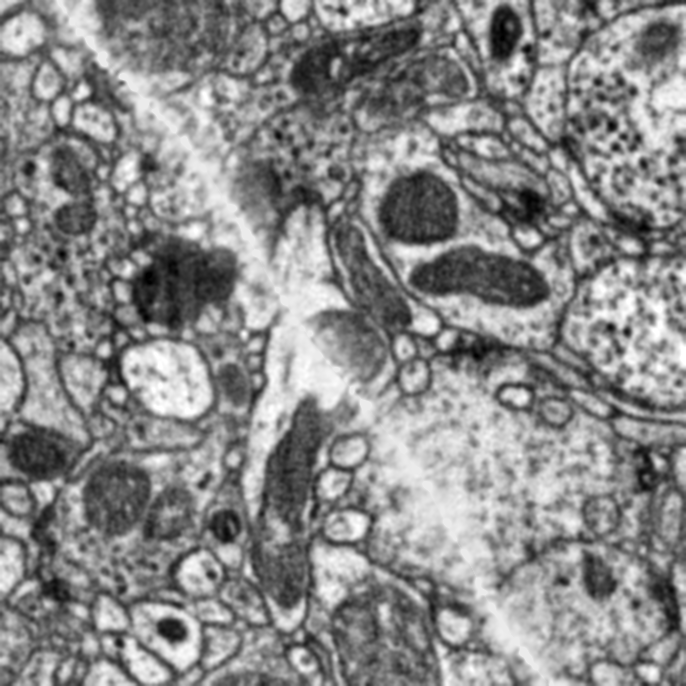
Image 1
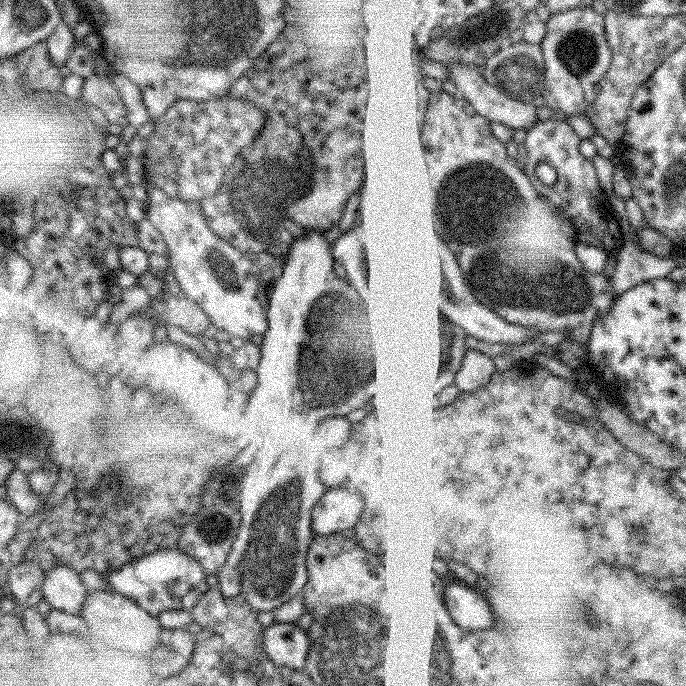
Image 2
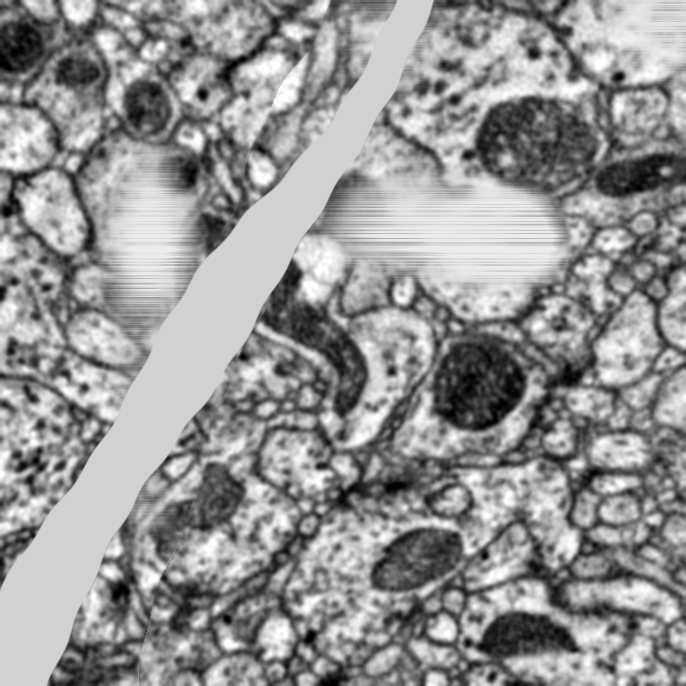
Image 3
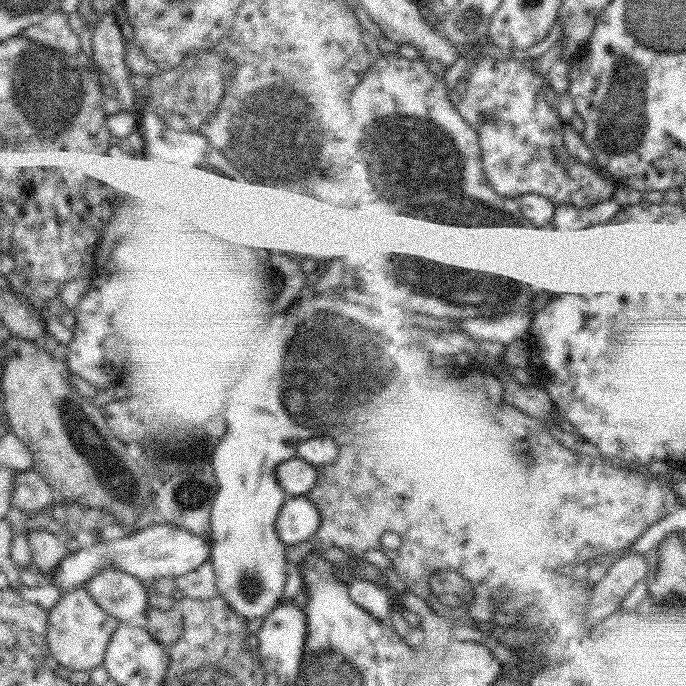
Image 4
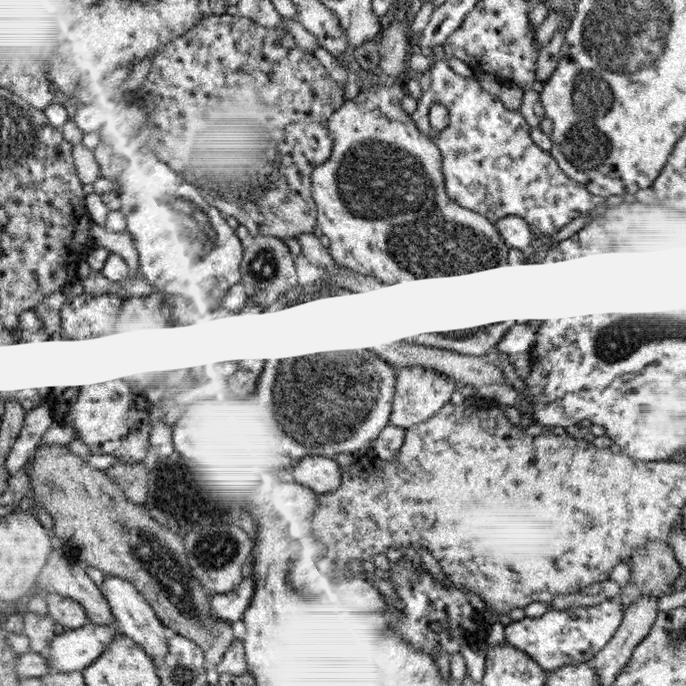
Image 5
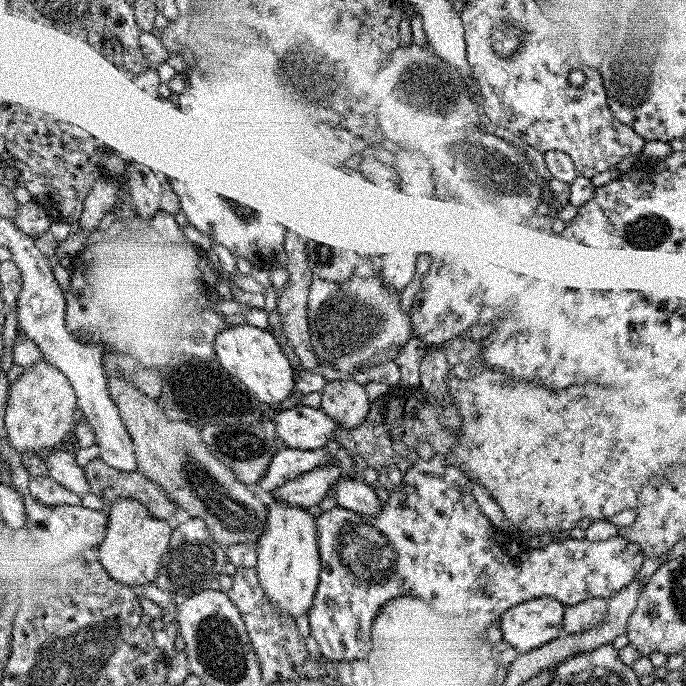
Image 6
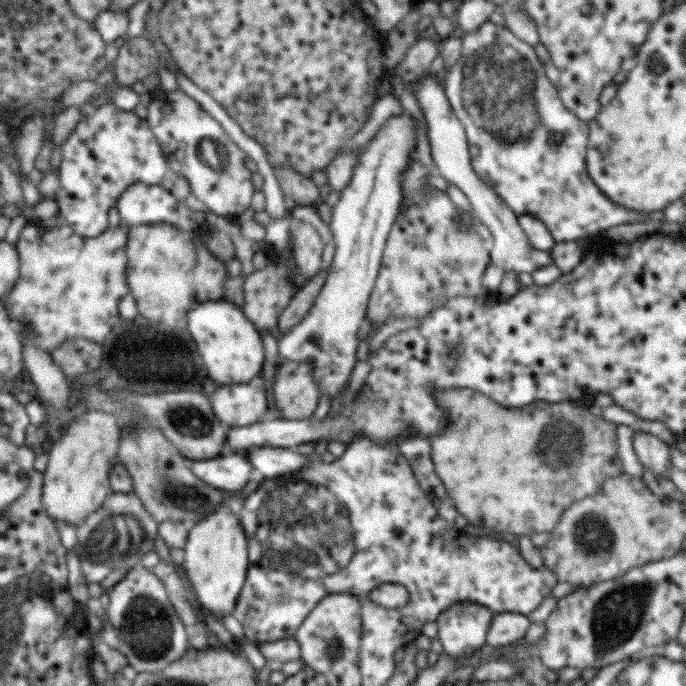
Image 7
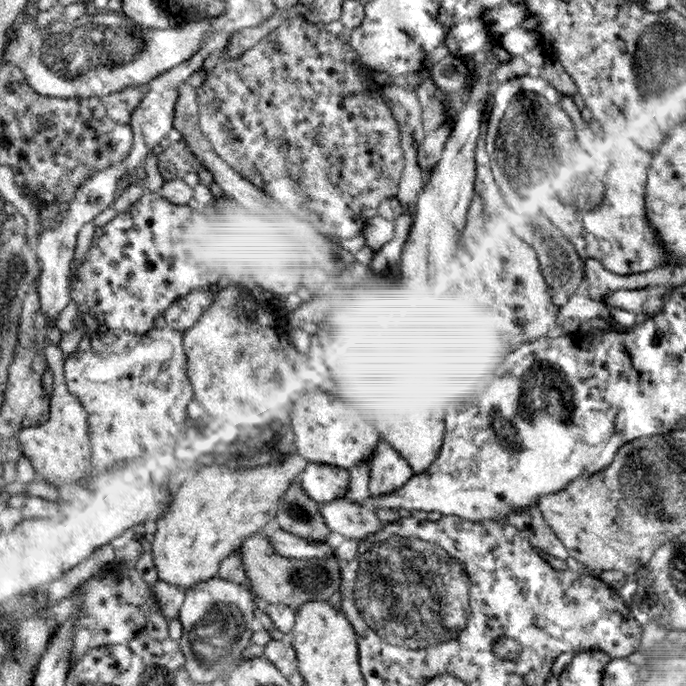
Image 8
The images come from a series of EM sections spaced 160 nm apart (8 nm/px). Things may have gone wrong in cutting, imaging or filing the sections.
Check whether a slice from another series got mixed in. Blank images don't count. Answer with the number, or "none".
3

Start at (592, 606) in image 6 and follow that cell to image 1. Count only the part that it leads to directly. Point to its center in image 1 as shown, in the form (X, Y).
(619, 681)

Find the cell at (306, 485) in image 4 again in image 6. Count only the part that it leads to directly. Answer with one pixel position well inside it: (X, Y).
(305, 426)

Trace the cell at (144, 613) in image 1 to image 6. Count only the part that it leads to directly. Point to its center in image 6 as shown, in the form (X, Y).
(42, 307)

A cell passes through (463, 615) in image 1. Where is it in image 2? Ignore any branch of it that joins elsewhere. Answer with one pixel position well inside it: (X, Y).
(468, 607)

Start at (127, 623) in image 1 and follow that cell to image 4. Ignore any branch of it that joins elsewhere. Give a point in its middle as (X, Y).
(48, 550)

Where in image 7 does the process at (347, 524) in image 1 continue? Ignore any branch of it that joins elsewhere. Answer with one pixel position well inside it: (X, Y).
(230, 474)

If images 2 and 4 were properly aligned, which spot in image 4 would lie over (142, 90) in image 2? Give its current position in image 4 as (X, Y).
(150, 49)

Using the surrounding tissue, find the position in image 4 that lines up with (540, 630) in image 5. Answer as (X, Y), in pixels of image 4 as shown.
(510, 633)

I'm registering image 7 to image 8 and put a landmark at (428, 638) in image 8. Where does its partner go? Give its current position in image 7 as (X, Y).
(316, 575)

